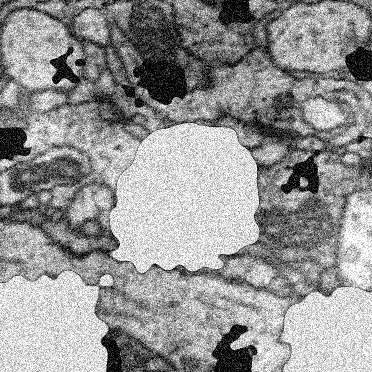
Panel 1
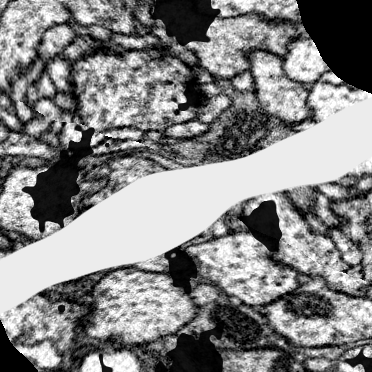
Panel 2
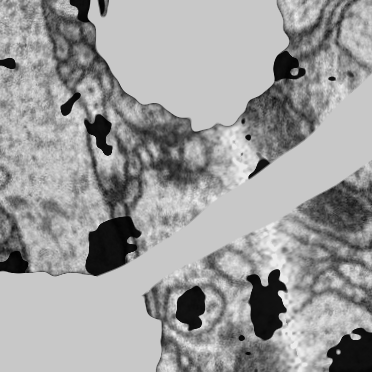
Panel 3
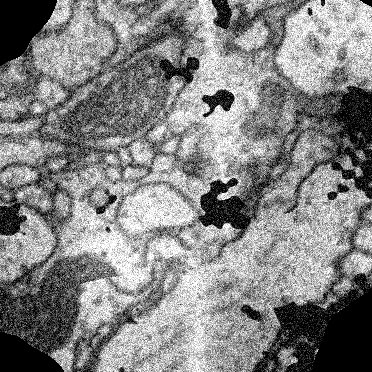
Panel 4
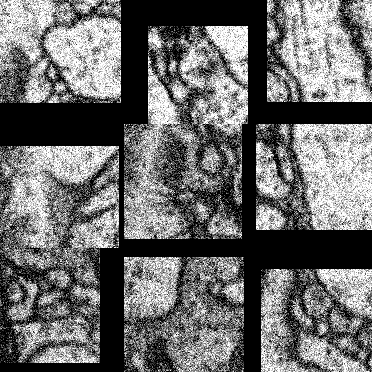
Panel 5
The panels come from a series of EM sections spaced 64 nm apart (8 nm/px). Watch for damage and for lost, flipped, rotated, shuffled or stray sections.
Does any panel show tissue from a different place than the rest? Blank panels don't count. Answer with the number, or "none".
2

